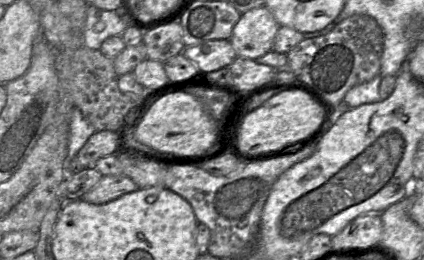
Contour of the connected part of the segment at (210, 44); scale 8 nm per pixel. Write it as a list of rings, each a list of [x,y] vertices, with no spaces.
[[[226,39],[207,40],[198,45],[185,47],[182,54],[204,73],[226,67],[237,57],[230,40]]]

